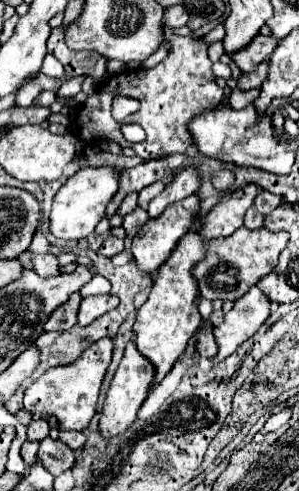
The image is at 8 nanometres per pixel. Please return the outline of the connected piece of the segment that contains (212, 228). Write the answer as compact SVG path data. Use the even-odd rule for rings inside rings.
M250 183L250 185L244 185L244 187L228 193L218 205L214 205L210 209L210 213L206 217L202 217L198 235L204 241L232 235L238 227L242 227L244 213L254 203L256 191L258 191L258 185Z

